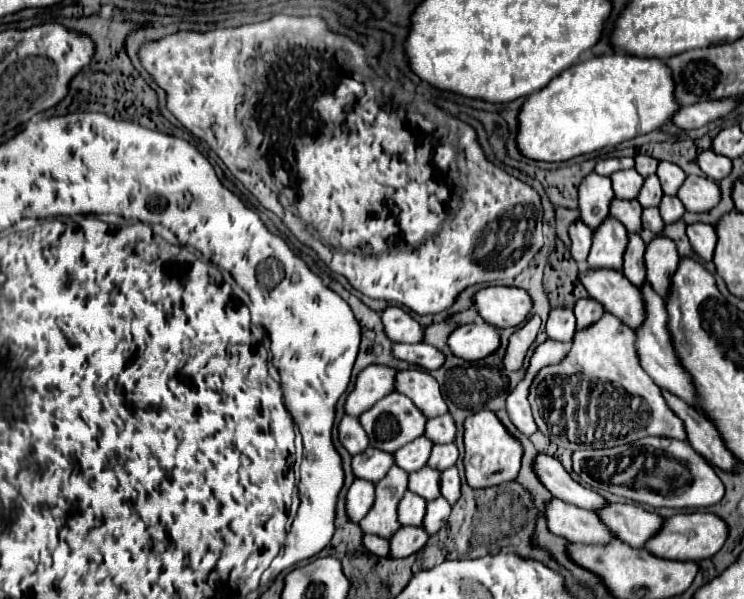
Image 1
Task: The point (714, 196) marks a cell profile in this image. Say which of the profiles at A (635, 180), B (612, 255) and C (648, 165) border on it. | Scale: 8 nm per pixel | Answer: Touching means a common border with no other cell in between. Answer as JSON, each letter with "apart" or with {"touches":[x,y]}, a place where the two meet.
{"A":"apart","B":"apart","C":"apart"}

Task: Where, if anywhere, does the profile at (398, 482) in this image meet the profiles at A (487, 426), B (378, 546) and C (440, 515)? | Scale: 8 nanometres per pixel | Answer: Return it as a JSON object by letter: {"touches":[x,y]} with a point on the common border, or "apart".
{"A":"apart","B":{"touches":[377,535]},"C":"apart"}

